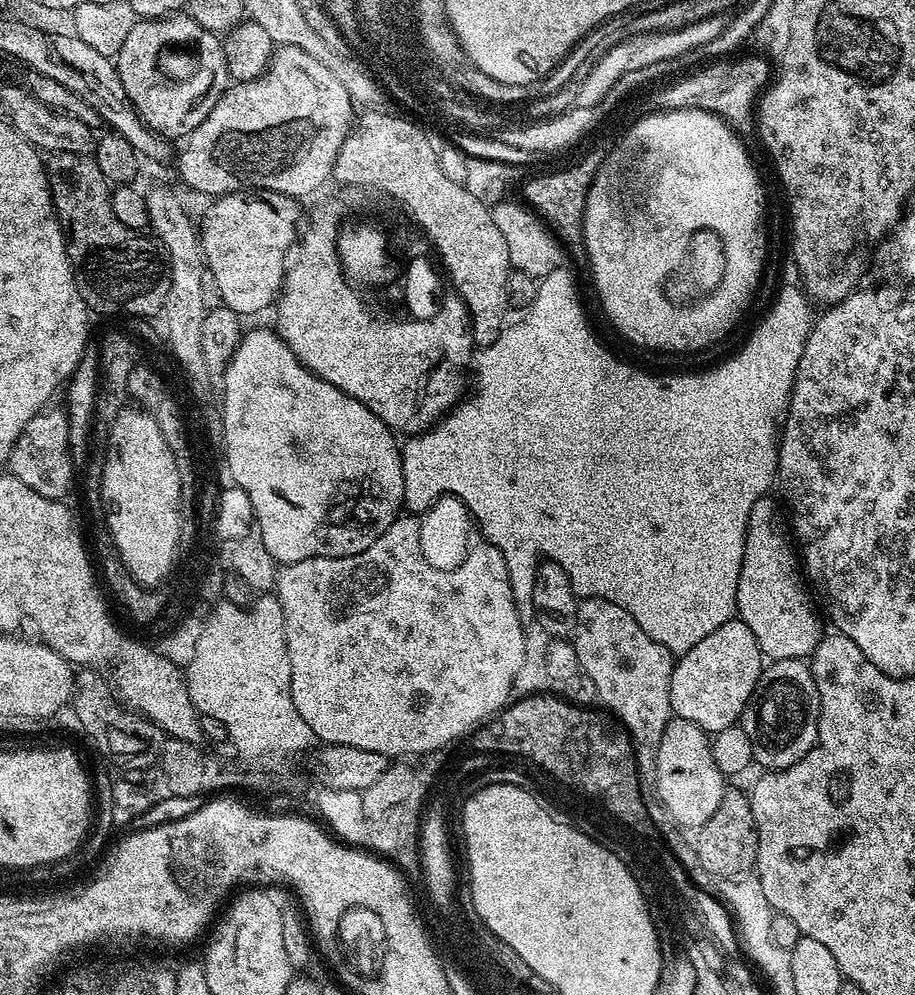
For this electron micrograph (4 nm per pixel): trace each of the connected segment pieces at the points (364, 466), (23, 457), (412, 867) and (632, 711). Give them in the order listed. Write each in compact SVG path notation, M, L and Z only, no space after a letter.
M271 327L256 328L253 332L245 331L240 337L240 344L234 350L232 361L222 373L224 379L224 460L228 463L226 472L232 475L239 491L250 500L255 527L266 550L277 565L302 562L306 558L342 558L362 554L366 546L370 546L385 532L397 516L401 515L404 503L404 475L402 474L402 448L392 429L387 428L377 416L362 402L358 402L350 394L338 390L330 382L326 382L315 372L311 372L286 346L284 340L278 339Z
M45 407L37 412L34 418L22 430L22 434L16 440L15 446L8 459L8 468L11 475L16 476L34 494L42 494L47 500L65 499L64 495L72 488L72 466L74 459L68 447L68 422L63 407Z
M407 768L386 770L386 774L378 778L378 782L369 786L367 800L362 801L362 814L367 816L368 833L373 844L376 844L372 852L391 862L404 874L421 871L419 836L425 805L426 798L420 794L420 784Z
M599 598L579 601L570 639L578 654L581 673L589 675L594 682L597 701L604 703L609 709L604 708L626 726L632 744L640 744L640 755L636 760L644 760L644 768L656 764L652 744L661 740L662 730L674 715L670 702L673 653L654 642L654 638L650 638L650 634L622 610L622 606L614 606L614 602Z

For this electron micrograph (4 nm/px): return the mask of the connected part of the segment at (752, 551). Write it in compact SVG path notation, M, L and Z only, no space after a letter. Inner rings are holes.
M772 498L754 502L754 510L750 510L746 526L742 570L738 574L736 611L739 620L750 626L750 634L758 638L761 653L769 661L804 660L811 657L818 646L822 635L821 613L812 609L813 597L810 592L808 597L807 591L797 549L785 521L784 524L780 521L775 502Z

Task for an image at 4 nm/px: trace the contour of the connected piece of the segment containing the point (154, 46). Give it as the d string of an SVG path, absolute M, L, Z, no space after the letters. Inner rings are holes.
M191 14L161 16L158 20L137 19L130 34L126 34L126 42L122 42L122 50L118 50L114 61L137 114L149 128L163 138L188 137L207 118L210 110L214 110L218 98L222 98L222 94L230 86L221 37L206 30Z

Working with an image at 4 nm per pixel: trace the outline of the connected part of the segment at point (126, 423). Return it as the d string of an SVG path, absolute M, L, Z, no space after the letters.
M131 406L122 408L120 419L114 422L110 442L112 457L106 462L103 500L110 501L112 523L106 527L106 532L112 535L111 543L132 580L140 586L156 586L160 572L168 569L168 560L172 560L172 548L176 544L176 468L172 468L172 456L168 456L168 447L160 440L156 424L148 420L148 414L144 416Z

